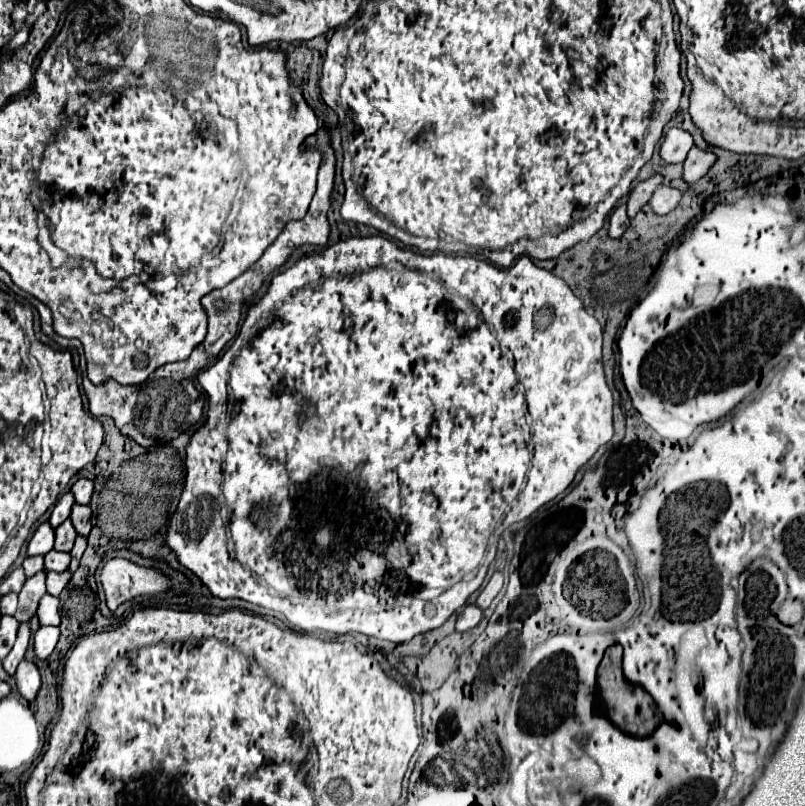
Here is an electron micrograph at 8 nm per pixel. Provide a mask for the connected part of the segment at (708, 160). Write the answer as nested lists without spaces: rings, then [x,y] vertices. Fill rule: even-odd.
[[[692,147],[684,165],[682,165],[682,179],[690,185],[694,181],[698,181],[700,177],[704,177],[708,173],[708,169],[714,165],[716,155],[712,151],[704,151],[698,147]]]

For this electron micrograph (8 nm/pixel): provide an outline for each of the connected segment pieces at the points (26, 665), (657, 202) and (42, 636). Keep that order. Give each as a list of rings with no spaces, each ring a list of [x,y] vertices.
[[[22,661],[16,669],[16,687],[20,691],[20,695],[26,699],[26,701],[34,701],[36,699],[36,693],[40,689],[40,673],[38,673],[38,667],[36,663],[32,661]]]
[[[658,187],[658,189],[654,191],[654,195],[652,195],[652,199],[648,201],[648,205],[650,205],[650,209],[652,209],[656,215],[666,215],[666,213],[670,213],[670,211],[678,205],[680,197],[682,197],[682,191],[678,191],[678,189]]]
[[[40,627],[34,633],[34,653],[36,659],[48,659],[50,653],[54,651],[56,643],[60,637],[60,629],[58,627]]]

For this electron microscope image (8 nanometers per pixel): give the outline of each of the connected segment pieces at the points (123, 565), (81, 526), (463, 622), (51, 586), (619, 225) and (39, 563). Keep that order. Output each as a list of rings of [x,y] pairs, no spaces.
[[[110,559],[100,569],[100,583],[106,595],[106,605],[116,611],[118,605],[139,595],[158,595],[168,589],[170,581],[158,569],[138,567],[128,559]]]
[[[74,505],[72,507],[72,511],[70,511],[70,521],[72,521],[72,525],[74,525],[74,529],[76,529],[76,533],[78,535],[88,535],[90,533],[90,529],[92,529],[92,525],[90,525],[90,507],[88,505]]]
[[[476,605],[464,607],[464,611],[456,619],[456,631],[462,633],[462,631],[468,631],[468,629],[476,627],[478,621],[480,621],[480,617],[482,617],[482,611]]]
[[[46,571],[46,589],[48,589],[48,595],[56,595],[58,597],[68,581],[70,581],[70,571],[64,571],[64,573]]]
[[[618,205],[618,207],[614,209],[614,213],[610,215],[608,237],[618,239],[618,237],[626,231],[626,227],[628,227],[628,225],[630,225],[630,219],[628,219],[628,215],[626,215],[626,205]]]
[[[40,555],[26,557],[24,563],[22,563],[22,567],[24,567],[24,575],[32,577],[32,575],[36,575],[36,573],[40,573],[44,569],[44,559]]]

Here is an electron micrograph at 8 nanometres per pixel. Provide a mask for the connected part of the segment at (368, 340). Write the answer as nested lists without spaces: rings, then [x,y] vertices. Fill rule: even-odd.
[[[374,235],[374,237],[348,237],[348,239],[344,239],[344,241],[338,241],[338,243],[334,243],[334,245],[328,245],[328,247],[326,247],[326,249],[324,249],[324,251],[320,251],[320,253],[316,253],[316,251],[312,251],[312,253],[306,253],[306,255],[304,255],[304,257],[302,257],[302,259],[298,259],[298,261],[296,261],[296,263],[294,263],[294,265],[290,265],[290,267],[288,267],[288,269],[286,269],[286,271],[282,271],[282,273],[278,273],[278,275],[276,275],[276,277],[274,277],[274,279],[272,279],[272,281],[270,281],[270,285],[268,285],[268,291],[266,291],[266,295],[264,295],[264,297],[262,297],[262,299],[258,299],[258,301],[256,301],[256,303],[252,303],[252,305],[250,305],[250,307],[248,307],[248,312],[247,312],[247,315],[246,315],[246,318],[259,318],[259,322],[260,322],[260,323],[264,323],[264,327],[260,327],[260,331],[256,331],[256,339],[252,339],[252,343],[248,343],[248,347],[244,347],[244,351],[240,351],[240,355],[236,355],[236,363],[232,363],[232,361],[234,361],[234,353],[236,353],[236,351],[230,351],[230,349],[232,349],[232,345],[230,345],[230,347],[228,347],[228,349],[226,349],[226,351],[224,351],[224,355],[222,355],[222,357],[220,357],[220,359],[218,359],[218,361],[214,361],[214,363],[212,363],[212,365],[210,365],[210,367],[206,367],[206,369],[202,369],[202,371],[200,371],[200,375],[198,375],[198,383],[200,383],[200,385],[202,385],[202,389],[204,389],[204,393],[206,393],[206,399],[208,399],[208,413],[206,413],[206,421],[204,421],[204,423],[202,423],[202,425],[200,425],[200,427],[198,427],[198,429],[196,429],[196,431],[194,431],[194,433],[192,433],[192,437],[190,437],[190,441],[188,441],[188,445],[186,445],[186,461],[184,461],[184,465],[186,465],[186,477],[184,477],[184,491],[182,491],[182,493],[180,493],[180,501],[178,501],[178,507],[176,507],[176,513],[174,513],[174,515],[172,515],[172,517],[170,517],[170,521],[168,521],[168,531],[166,531],[166,539],[164,539],[164,541],[166,541],[166,545],[168,545],[168,547],[170,547],[170,549],[172,549],[172,551],[174,551],[174,553],[176,553],[176,559],[178,559],[178,563],[180,563],[180,565],[182,565],[182,567],[184,567],[184,569],[188,569],[188,571],[192,571],[192,573],[194,573],[194,575],[196,575],[196,577],[198,577],[198,579],[200,579],[200,583],[202,583],[202,585],[204,585],[204,587],[206,587],[206,589],[208,589],[208,591],[210,591],[210,593],[212,593],[212,595],[214,595],[214,597],[220,597],[220,599],[228,599],[228,597],[236,597],[236,599],[242,599],[242,601],[248,601],[248,603],[252,603],[252,605],[260,605],[260,607],[266,607],[266,609],[272,609],[272,611],[278,611],[278,613],[282,613],[282,615],[284,615],[284,617],[285,617],[285,620],[286,620],[286,621],[287,621],[287,627],[288,627],[288,628],[290,628],[290,629],[291,629],[291,631],[294,631],[294,633],[298,633],[298,634],[301,634],[301,635],[307,635],[307,634],[305,634],[305,633],[300,633],[300,632],[299,632],[299,631],[310,631],[310,632],[309,632],[309,634],[308,634],[308,635],[314,635],[314,637],[318,637],[318,639],[322,639],[322,641],[324,641],[324,640],[326,640],[326,641],[347,641],[347,639],[348,639],[348,638],[346,638],[346,634],[348,634],[348,633],[350,633],[350,640],[348,640],[348,641],[352,641],[352,643],[354,643],[354,647],[356,647],[356,649],[358,649],[358,651],[360,651],[360,653],[367,653],[367,652],[370,652],[370,647],[366,647],[366,645],[362,645],[362,643],[360,643],[360,641],[358,641],[358,639],[356,639],[356,635],[364,635],[364,637],[367,637],[367,636],[368,636],[368,639],[372,639],[372,641],[370,641],[370,643],[374,643],[374,639],[388,639],[388,641],[392,641],[392,643],[404,643],[404,641],[410,641],[410,639],[412,639],[412,637],[416,637],[416,635],[420,635],[420,633],[426,633],[426,631],[430,631],[430,630],[433,630],[433,629],[435,629],[435,628],[437,628],[437,627],[440,627],[440,625],[442,625],[442,624],[443,624],[443,623],[444,623],[444,622],[445,622],[445,621],[446,621],[446,620],[447,620],[447,619],[448,619],[448,618],[449,618],[449,617],[450,617],[450,616],[451,616],[451,615],[452,615],[452,614],[453,614],[453,613],[454,613],[454,612],[455,612],[455,611],[458,611],[458,609],[460,609],[460,607],[462,607],[462,605],[464,605],[464,603],[466,603],[466,599],[468,599],[468,597],[470,597],[470,595],[472,595],[472,593],[474,593],[474,591],[476,591],[476,589],[478,589],[478,587],[480,587],[480,586],[481,586],[481,585],[482,585],[482,583],[483,583],[483,581],[484,581],[484,577],[485,577],[485,576],[486,576],[486,573],[487,573],[487,570],[488,570],[488,567],[489,567],[489,565],[490,565],[490,563],[491,563],[491,562],[492,562],[492,561],[493,561],[493,560],[494,560],[494,558],[495,558],[495,556],[496,556],[496,546],[491,546],[491,547],[490,547],[490,548],[489,548],[489,550],[488,550],[488,553],[487,553],[487,555],[486,555],[486,551],[487,551],[487,549],[488,549],[488,541],[490,541],[490,539],[489,539],[489,537],[490,537],[490,536],[491,536],[491,534],[492,534],[492,535],[494,535],[494,537],[498,537],[498,535],[500,535],[500,531],[502,531],[502,529],[506,529],[506,527],[508,527],[508,525],[512,525],[512,523],[516,523],[516,521],[524,521],[524,519],[528,519],[528,517],[530,517],[530,515],[532,515],[532,513],[534,513],[534,511],[538,511],[538,509],[540,509],[540,507],[542,507],[542,505],[546,505],[546,503],[548,503],[548,501],[552,501],[552,499],[554,499],[554,497],[556,497],[556,495],[560,495],[560,493],[562,493],[562,491],[564,491],[564,489],[566,489],[566,487],[568,487],[568,485],[570,485],[570,483],[572,483],[572,481],[574,481],[574,475],[576,475],[576,471],[578,471],[578,469],[580,469],[580,467],[582,467],[582,465],[584,465],[584,463],[586,463],[586,461],[588,461],[588,459],[590,459],[590,457],[592,457],[592,455],[594,455],[594,453],[596,453],[596,451],[598,451],[598,449],[600,449],[600,447],[602,447],[602,445],[604,445],[604,443],[608,443],[608,441],[610,441],[610,439],[612,439],[612,435],[614,435],[614,427],[612,427],[612,405],[614,405],[614,399],[612,399],[612,393],[610,393],[610,389],[608,389],[608,385],[606,385],[606,379],[604,379],[604,369],[602,369],[602,327],[600,327],[600,323],[598,323],[598,321],[596,321],[596,319],[594,319],[594,317],[592,317],[592,315],[588,315],[588,313],[586,313],[586,311],[584,311],[584,305],[582,305],[582,301],[580,301],[580,299],[578,299],[578,297],[576,297],[576,295],[574,295],[574,293],[572,293],[572,291],[570,291],[570,287],[568,287],[568,285],[566,285],[566,283],[564,283],[564,281],[562,281],[562,279],[560,279],[560,277],[556,277],[556,275],[552,275],[552,273],[550,273],[550,271],[546,271],[546,269],[540,269],[540,267],[536,267],[536,264],[535,264],[535,263],[534,263],[534,261],[533,261],[533,260],[532,260],[532,259],[531,259],[531,258],[530,258],[530,257],[526,257],[526,255],[522,255],[522,256],[521,256],[521,257],[520,257],[520,259],[517,259],[517,261],[516,261],[516,263],[514,263],[514,265],[512,265],[512,267],[508,267],[508,269],[498,269],[498,267],[496,267],[496,265],[490,265],[490,263],[488,263],[488,261],[482,261],[482,259],[476,259],[476,257],[460,257],[460,255],[444,255],[444,253],[433,253],[433,254],[429,254],[429,255],[422,255],[422,253],[416,253],[416,251],[410,251],[410,249],[400,249],[400,247],[396,247],[396,245],[394,245],[394,243],[392,243],[392,241],[388,241],[388,239],[380,239],[380,235]],[[548,327],[552,327],[552,343],[548,343]],[[498,339],[502,339],[502,341],[504,341],[504,345],[506,345],[506,347],[508,347],[508,349],[510,349],[510,351],[512,351],[512,353],[514,353],[514,361],[516,361],[516,371],[518,371],[518,377],[520,377],[520,381],[522,381],[522,383],[524,383],[524,387],[526,387],[526,403],[528,403],[528,413],[530,413],[530,417],[532,417],[532,419],[534,419],[534,423],[532,423],[532,430],[531,430],[531,426],[530,426],[530,425],[528,425],[528,423],[527,423],[527,422],[526,422],[526,419],[525,419],[525,416],[524,416],[524,414],[525,414],[525,412],[522,412],[522,408],[525,408],[525,407],[524,407],[524,406],[523,406],[523,405],[522,405],[522,402],[523,402],[523,401],[518,401],[518,397],[516,397],[516,385],[518,385],[518,379],[516,379],[516,373],[514,373],[514,367],[512,367],[512,365],[508,365],[508,357],[506,357],[506,355],[504,355],[504,353],[502,353],[502,351],[500,351],[500,343],[498,343]],[[436,341],[446,341],[446,347],[450,347],[450,349],[448,349],[448,351],[446,351],[446,355],[442,355],[442,359],[436,359],[436,355],[438,355],[438,353],[436,353],[436,349],[434,349],[434,347],[436,347]],[[228,387],[232,387],[232,395],[234,395],[234,399],[236,399],[236,409],[238,409],[238,411],[236,411],[236,415],[232,415],[232,419],[230,419],[230,425],[228,425],[228,417],[226,417],[226,401],[228,401]],[[526,471],[528,471],[528,483],[526,483],[526,485],[524,485],[524,489],[522,489],[522,495],[518,495],[518,497],[516,497],[516,489],[520,489],[520,485],[522,485],[522,483],[524,483],[524,481],[526,481]],[[228,515],[230,515],[230,529],[234,529],[234,541],[236,541],[236,545],[234,545],[234,547],[238,547],[238,551],[236,551],[236,555],[240,555],[240,553],[242,553],[242,555],[248,555],[248,557],[242,557],[242,559],[244,559],[244,561],[236,561],[236,557],[234,557],[234,559],[230,559],[230,555],[228,555],[228,529],[226,529],[226,527],[228,527]],[[501,517],[503,517],[503,518],[504,518],[504,523],[500,523],[500,527],[496,527],[496,519],[500,519],[500,518],[501,518]],[[236,519],[246,519],[246,521],[240,521],[240,523],[238,523],[238,525],[234,525],[234,527],[232,527],[232,523],[234,523],[234,521],[236,521]],[[186,525],[188,525],[188,531],[190,531],[190,533],[188,533],[188,535],[190,535],[190,545],[188,545],[188,549],[186,549]],[[485,555],[486,555],[486,557],[485,557],[485,560],[484,560],[484,563],[483,563],[483,565],[482,565],[482,566],[481,566],[481,567],[480,567],[480,571],[478,571],[478,573],[476,573],[476,577],[474,577],[474,579],[472,579],[472,581],[460,581],[460,579],[462,579],[462,577],[464,577],[464,575],[468,575],[468,573],[472,573],[472,571],[474,571],[474,569],[475,569],[475,572],[476,572],[476,570],[477,570],[477,569],[478,569],[478,568],[479,568],[479,566],[480,566],[480,565],[481,565],[481,564],[480,564],[480,561],[482,561],[482,557],[484,557],[484,556],[485,556]]]

